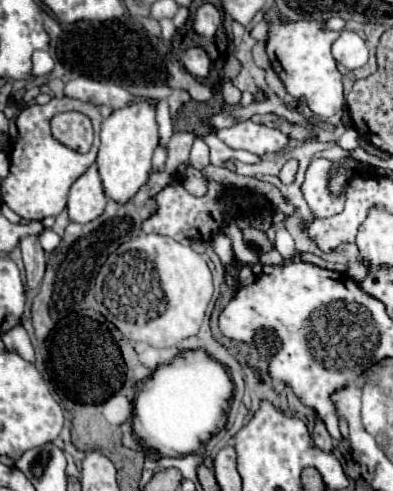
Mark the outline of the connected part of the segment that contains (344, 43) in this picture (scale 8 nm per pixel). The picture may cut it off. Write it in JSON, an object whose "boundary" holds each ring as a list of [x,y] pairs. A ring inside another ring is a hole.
{"boundary":[[[342,30],[340,38],[332,46],[332,54],[338,64],[350,70],[362,68],[368,62],[366,42],[352,30]]]}

